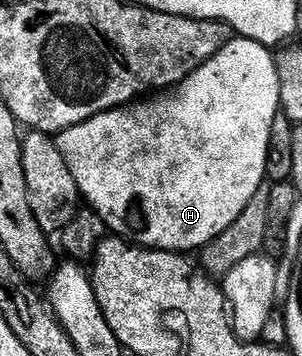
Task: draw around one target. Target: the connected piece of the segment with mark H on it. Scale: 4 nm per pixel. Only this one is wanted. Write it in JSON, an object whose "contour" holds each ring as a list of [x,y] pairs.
{"contour":[[[233,38],[226,46],[222,46],[222,50],[218,50],[218,54],[214,54],[214,58],[210,58],[202,66],[198,66],[198,70],[190,73],[175,88],[149,95],[147,98],[137,99],[133,103],[124,105],[123,108],[111,108],[110,111],[98,114],[78,126],[67,128],[65,132],[59,133],[55,137],[54,143],[60,159],[68,167],[68,172],[74,178],[87,207],[99,216],[101,225],[107,231],[109,228],[112,231],[109,233],[113,237],[127,240],[142,248],[192,254],[209,244],[214,238],[218,238],[218,234],[222,234],[222,230],[226,230],[226,226],[230,226],[230,222],[234,222],[234,218],[238,218],[242,214],[242,210],[246,210],[250,198],[254,198],[254,194],[258,194],[258,190],[265,187],[266,154],[270,146],[274,118],[279,112],[278,70],[276,69],[276,57],[270,51],[269,45],[243,38]]]}

